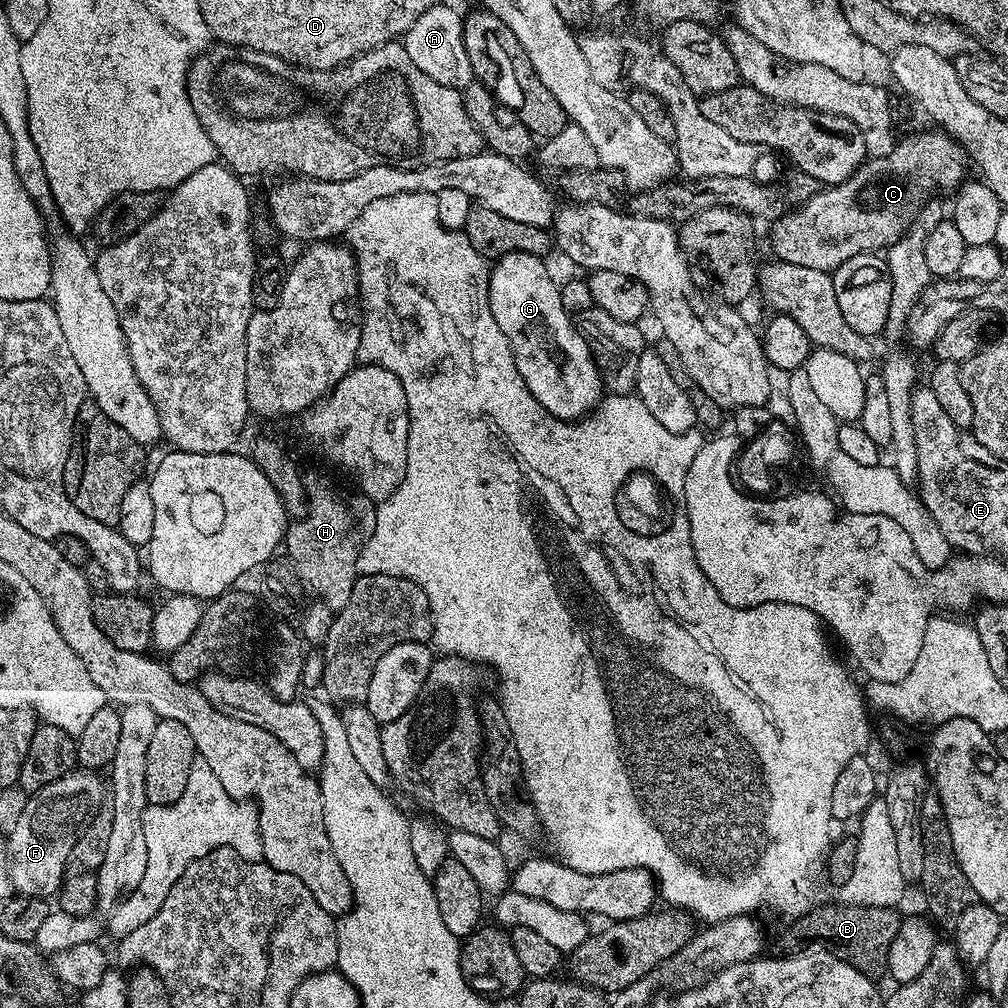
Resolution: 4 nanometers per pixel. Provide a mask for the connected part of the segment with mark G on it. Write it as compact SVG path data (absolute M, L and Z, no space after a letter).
M511 252L499 257L491 265L488 277L490 310L494 314L494 322L498 322L498 330L506 334L508 344L516 356L518 374L522 374L522 382L526 382L530 394L554 418L575 422L587 416L600 403L602 377L587 342L576 329L573 317L566 306L562 306L558 280L552 277L551 270L544 263L539 256L521 252Z

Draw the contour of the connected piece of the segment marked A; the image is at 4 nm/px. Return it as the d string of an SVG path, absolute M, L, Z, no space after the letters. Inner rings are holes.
M437 2L433 8L426 10L426 14L422 14L422 18L418 18L418 22L404 33L402 43L406 54L410 54L410 62L414 62L423 75L430 74L434 82L463 90L474 80L470 54L466 54L464 16L456 13L450 5Z

